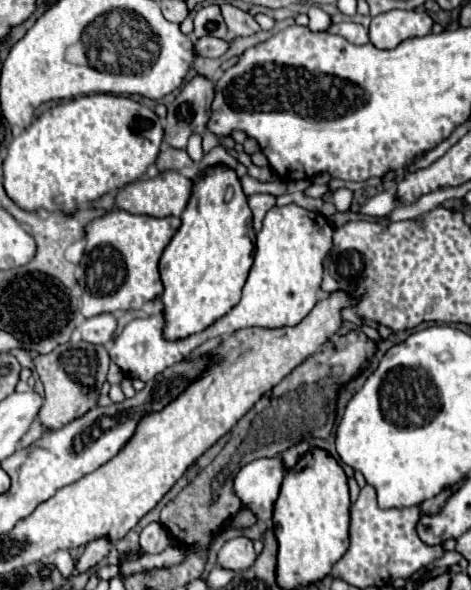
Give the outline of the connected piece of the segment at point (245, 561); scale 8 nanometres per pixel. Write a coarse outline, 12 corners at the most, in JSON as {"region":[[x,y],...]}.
{"region":[[246,536],[228,540],[218,564],[234,572],[250,568],[256,558]]}

